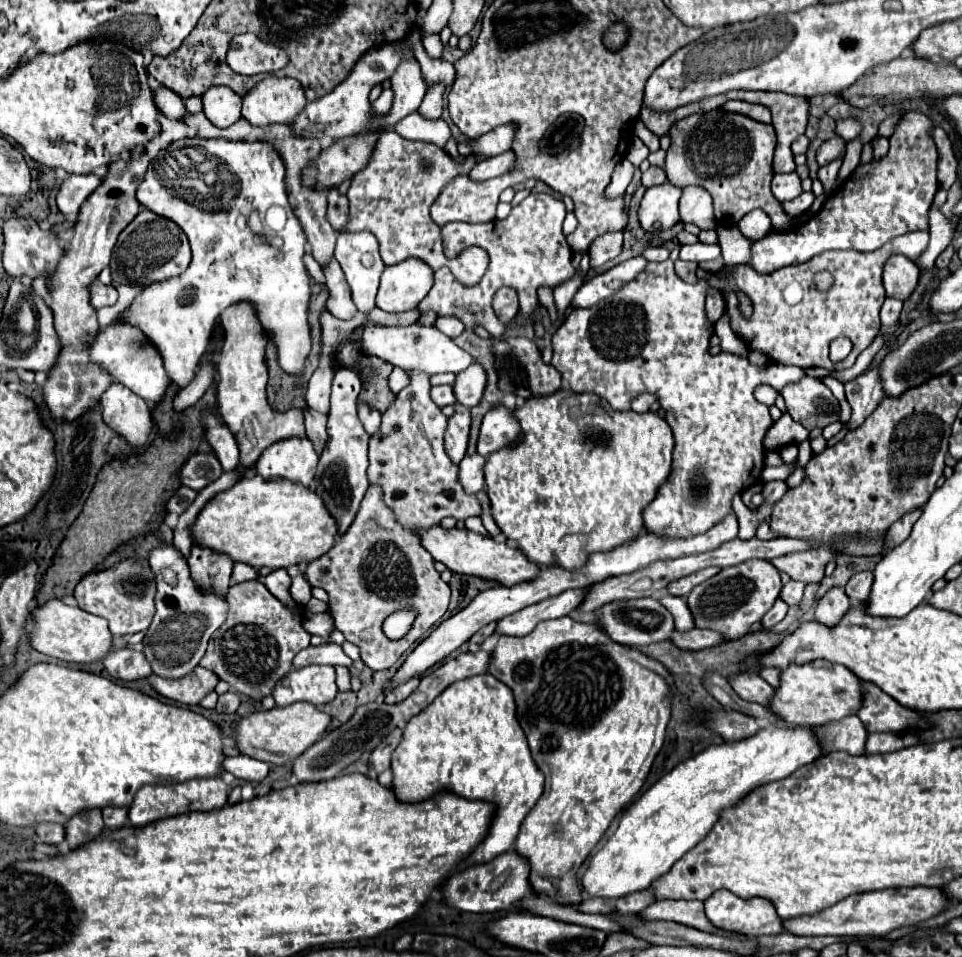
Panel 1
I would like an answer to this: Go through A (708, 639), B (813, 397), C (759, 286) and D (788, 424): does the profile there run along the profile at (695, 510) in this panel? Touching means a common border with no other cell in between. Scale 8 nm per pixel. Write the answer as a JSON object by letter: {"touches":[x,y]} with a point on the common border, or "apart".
{"A":"apart","B":{"touches":[791,382]},"C":{"touches":[788,365]},"D":{"touches":[765,436]}}

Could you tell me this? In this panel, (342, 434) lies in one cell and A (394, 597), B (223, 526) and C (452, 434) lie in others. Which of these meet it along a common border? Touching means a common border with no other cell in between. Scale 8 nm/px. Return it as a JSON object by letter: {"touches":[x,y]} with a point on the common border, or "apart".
{"A":{"touches":[356,513]},"B":{"touches":[326,509]},"C":"apart"}

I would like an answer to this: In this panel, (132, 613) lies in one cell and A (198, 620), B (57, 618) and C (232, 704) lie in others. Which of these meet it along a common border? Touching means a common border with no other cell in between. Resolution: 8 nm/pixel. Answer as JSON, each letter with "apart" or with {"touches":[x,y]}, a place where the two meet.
{"A":{"touches":[155,593]},"B":{"touches":[100,616]},"C":"apart"}

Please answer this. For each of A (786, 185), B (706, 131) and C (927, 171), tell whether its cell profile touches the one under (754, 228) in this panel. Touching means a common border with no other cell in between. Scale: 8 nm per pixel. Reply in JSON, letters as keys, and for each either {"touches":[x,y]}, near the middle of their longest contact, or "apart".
{"A":"apart","B":{"touches":[759,209]},"C":{"touches":[761,237]}}

